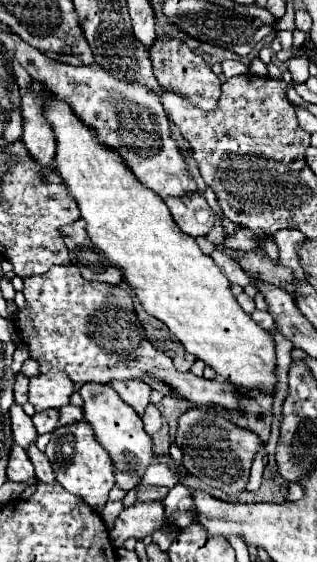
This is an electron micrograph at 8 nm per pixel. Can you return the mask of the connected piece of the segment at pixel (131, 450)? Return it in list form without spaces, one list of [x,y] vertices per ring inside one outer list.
[[[83,384],[79,394],[85,402],[83,404],[85,420],[95,430],[97,442],[109,452],[115,468],[119,472],[129,472],[137,478],[143,478],[143,474],[155,454],[153,454],[153,440],[145,432],[139,414],[133,408],[127,408],[127,404],[123,404],[123,400],[119,400],[119,394],[109,384]]]

